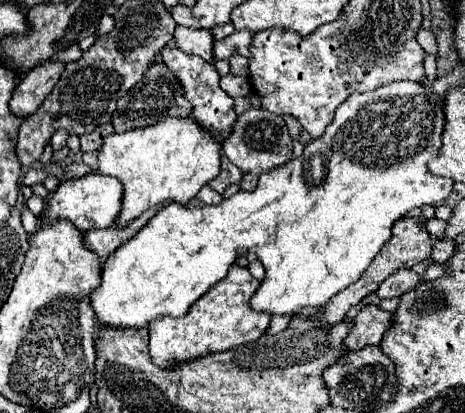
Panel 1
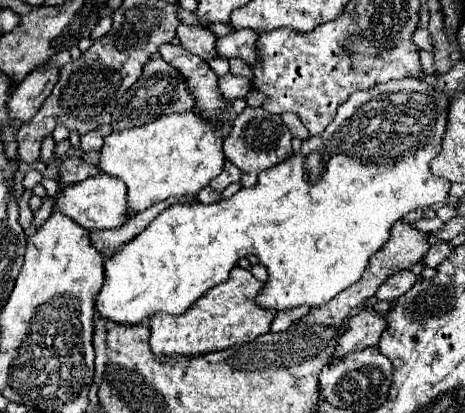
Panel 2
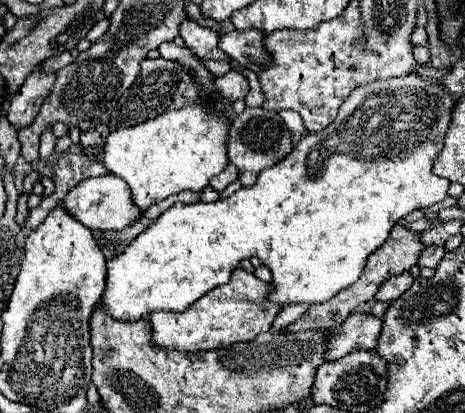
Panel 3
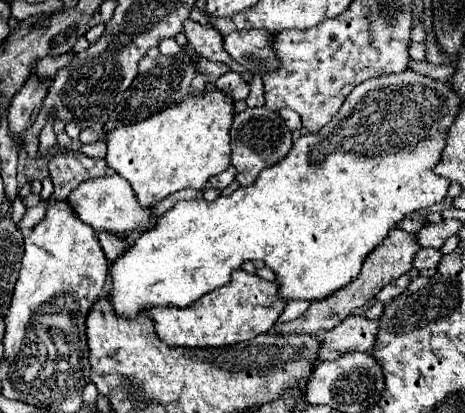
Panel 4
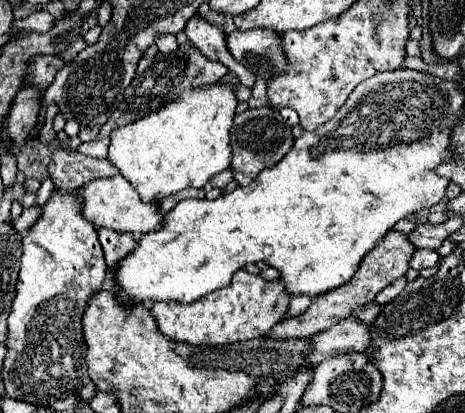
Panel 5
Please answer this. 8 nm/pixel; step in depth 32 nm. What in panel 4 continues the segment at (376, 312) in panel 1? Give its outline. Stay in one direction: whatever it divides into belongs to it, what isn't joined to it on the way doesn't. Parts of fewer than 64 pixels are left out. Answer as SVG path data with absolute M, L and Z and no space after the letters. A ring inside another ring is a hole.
M352 314L346 320L342 320L338 326L334 326L328 332L320 332L316 336L320 344L320 352L316 358L322 360L332 360L338 358L346 352L370 352L372 342L376 334L376 322L368 320L360 314Z

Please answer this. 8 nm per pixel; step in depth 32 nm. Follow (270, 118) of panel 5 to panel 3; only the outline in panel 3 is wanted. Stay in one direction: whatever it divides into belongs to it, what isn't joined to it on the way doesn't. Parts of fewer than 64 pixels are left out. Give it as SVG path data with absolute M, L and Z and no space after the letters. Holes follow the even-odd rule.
M246 108L232 120L230 138L228 138L228 156L230 162L238 168L238 180L242 186L252 186L256 176L280 160L284 160L292 152L290 130L280 120L278 112L270 112L264 108Z

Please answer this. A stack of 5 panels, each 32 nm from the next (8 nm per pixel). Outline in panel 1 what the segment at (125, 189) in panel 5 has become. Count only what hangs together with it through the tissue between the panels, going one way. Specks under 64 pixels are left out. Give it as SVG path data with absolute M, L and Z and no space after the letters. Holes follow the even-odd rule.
M88 174L84 178L66 180L56 188L54 194L48 196L48 210L42 218L42 226L56 218L68 218L72 224L78 224L80 230L112 228L122 210L122 196L124 196L124 186L120 180L112 176Z

